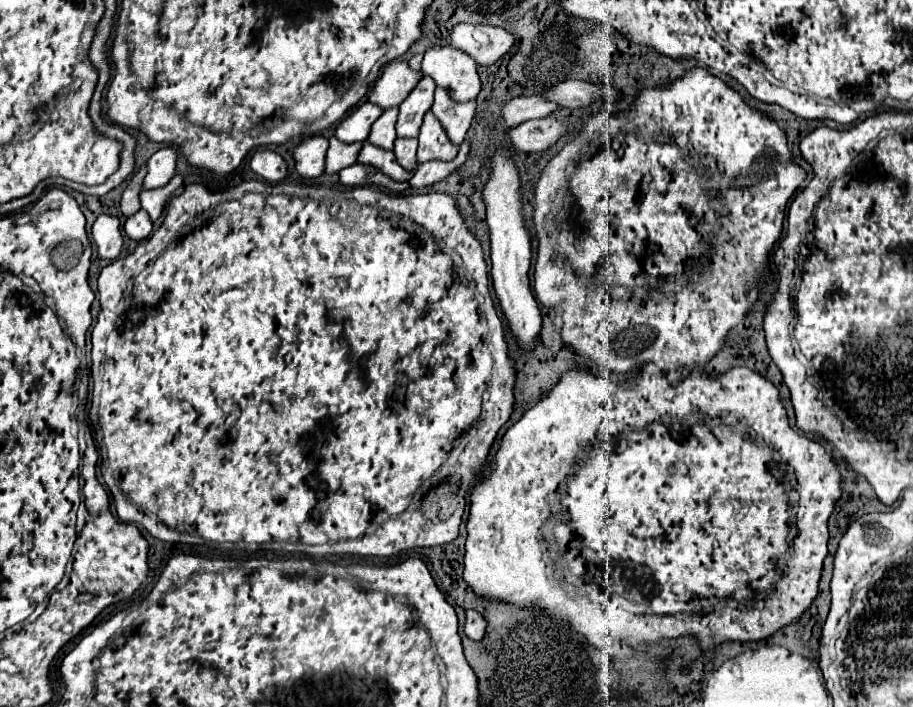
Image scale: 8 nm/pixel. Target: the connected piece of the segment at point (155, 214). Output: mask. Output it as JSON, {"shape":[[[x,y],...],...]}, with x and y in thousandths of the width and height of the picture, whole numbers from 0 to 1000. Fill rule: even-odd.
{"shape":[[[193,248],[184,262],[173,264],[173,267],[158,267],[153,273],[153,284],[156,284],[156,296],[160,296],[166,307],[166,313],[173,313],[182,287],[195,273],[195,267],[199,264],[199,248]]]}

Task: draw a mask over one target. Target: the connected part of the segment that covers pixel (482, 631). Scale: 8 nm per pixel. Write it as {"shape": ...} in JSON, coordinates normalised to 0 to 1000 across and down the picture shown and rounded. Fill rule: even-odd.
{"shape":[[[513,861],[513,864],[510,864],[508,893],[510,893],[510,898],[513,898],[517,907],[528,907],[530,898],[532,898],[532,878],[530,878],[530,873],[526,873],[526,867]]]}

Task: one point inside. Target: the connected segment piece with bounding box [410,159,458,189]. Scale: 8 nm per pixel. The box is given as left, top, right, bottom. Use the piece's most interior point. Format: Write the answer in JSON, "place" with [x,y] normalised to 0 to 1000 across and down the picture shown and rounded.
{"place":[471,243]}

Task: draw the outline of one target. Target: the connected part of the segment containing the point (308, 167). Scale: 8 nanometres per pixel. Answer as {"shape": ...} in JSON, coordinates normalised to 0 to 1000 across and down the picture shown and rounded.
{"shape":[[[340,191],[333,194],[322,208],[322,231],[324,242],[335,250],[350,250],[355,245],[355,228],[357,228],[357,211],[359,211],[359,194],[357,191]]]}

